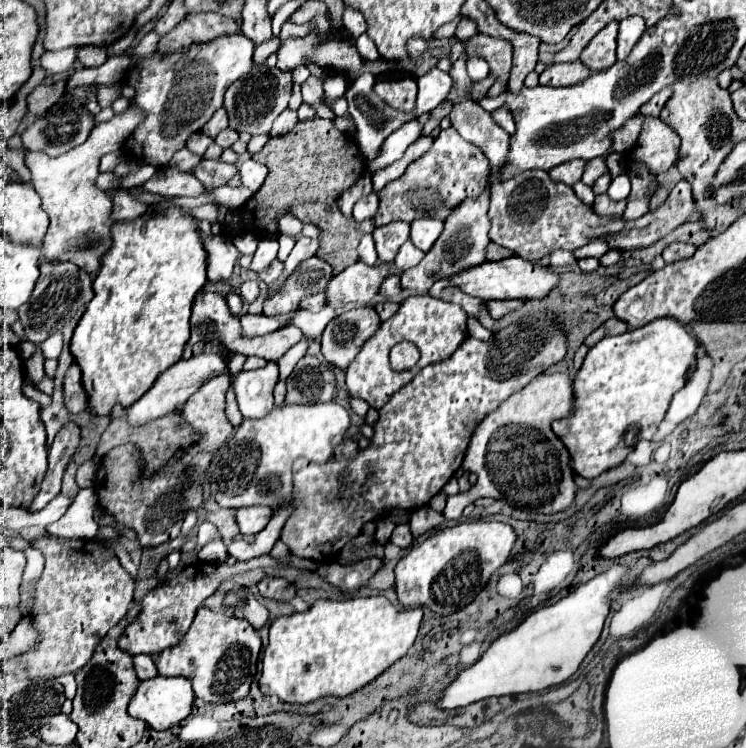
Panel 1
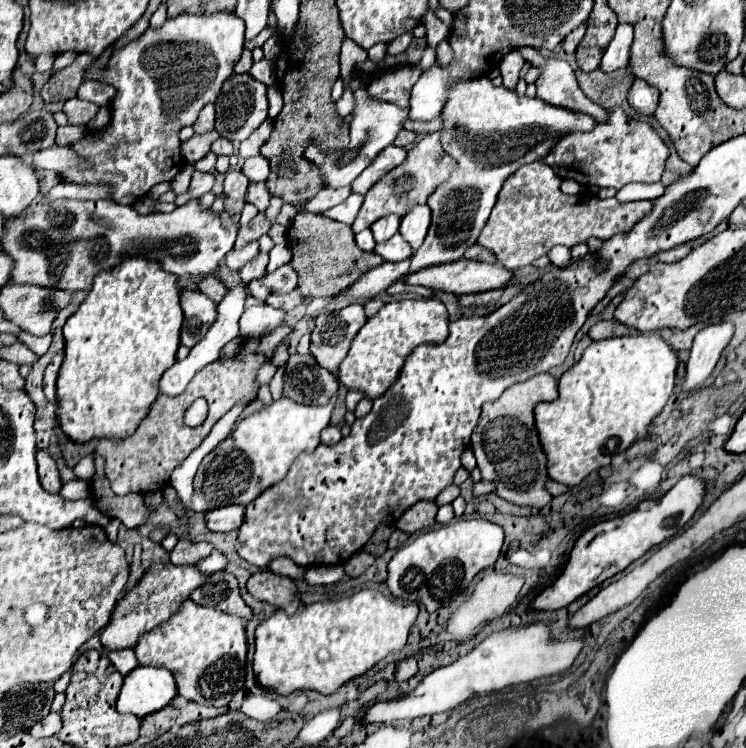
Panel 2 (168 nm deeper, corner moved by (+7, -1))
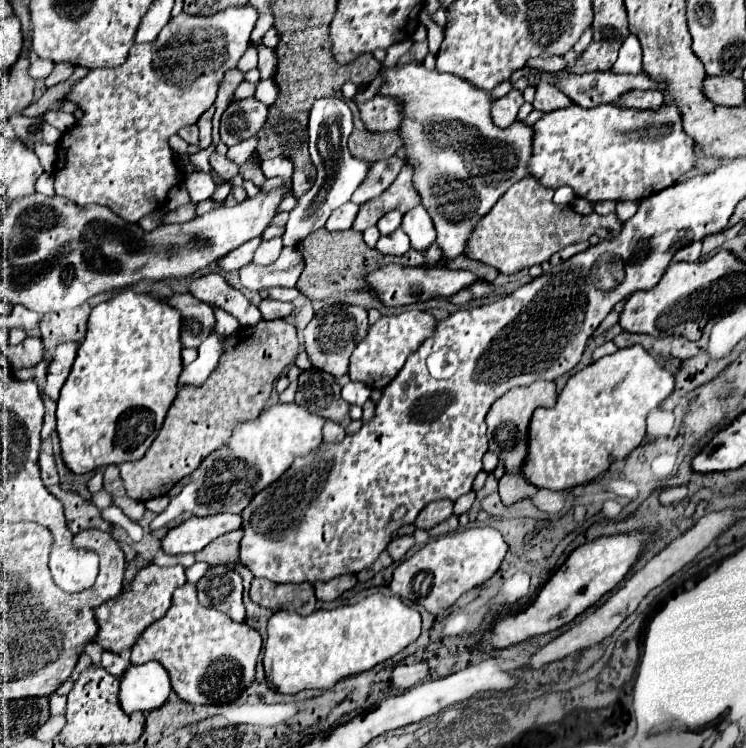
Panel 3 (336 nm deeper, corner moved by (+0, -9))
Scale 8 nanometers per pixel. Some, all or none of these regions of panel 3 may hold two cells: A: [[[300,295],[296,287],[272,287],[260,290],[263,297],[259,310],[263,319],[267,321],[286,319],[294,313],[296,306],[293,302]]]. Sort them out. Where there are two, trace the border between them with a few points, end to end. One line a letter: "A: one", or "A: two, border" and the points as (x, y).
A: two, border (263, 299), (270, 297), (290, 303)

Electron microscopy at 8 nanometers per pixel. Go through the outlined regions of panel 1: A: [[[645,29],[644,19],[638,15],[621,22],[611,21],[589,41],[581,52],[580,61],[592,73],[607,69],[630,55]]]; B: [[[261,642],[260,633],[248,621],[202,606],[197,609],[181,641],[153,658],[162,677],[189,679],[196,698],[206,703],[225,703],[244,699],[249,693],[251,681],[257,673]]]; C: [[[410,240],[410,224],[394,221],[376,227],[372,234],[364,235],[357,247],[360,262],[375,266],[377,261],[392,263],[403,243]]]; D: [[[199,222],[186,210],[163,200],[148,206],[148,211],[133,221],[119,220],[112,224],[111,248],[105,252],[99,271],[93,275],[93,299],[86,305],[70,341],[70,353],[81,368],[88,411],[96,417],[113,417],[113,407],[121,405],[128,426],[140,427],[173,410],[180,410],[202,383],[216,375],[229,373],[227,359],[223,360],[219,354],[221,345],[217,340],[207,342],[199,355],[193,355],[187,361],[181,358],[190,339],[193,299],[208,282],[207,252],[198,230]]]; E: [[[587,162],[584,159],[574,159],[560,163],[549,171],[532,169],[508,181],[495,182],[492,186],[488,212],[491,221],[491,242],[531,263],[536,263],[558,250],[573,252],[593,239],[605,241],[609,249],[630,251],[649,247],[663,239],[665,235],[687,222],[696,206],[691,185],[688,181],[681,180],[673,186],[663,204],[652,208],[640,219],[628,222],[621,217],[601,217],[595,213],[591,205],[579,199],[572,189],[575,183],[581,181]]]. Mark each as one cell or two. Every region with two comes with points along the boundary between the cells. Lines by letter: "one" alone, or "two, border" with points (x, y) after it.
A: two, border (619, 22), (615, 47), (615, 56), (618, 60)
B: one
C: two, border (372, 233), (377, 257), (380, 260)
D: two, border (181, 359), (169, 366), (142, 395), (123, 411)
E: two, border (548, 171), (548, 174), (555, 181), (562, 181), (571, 186)

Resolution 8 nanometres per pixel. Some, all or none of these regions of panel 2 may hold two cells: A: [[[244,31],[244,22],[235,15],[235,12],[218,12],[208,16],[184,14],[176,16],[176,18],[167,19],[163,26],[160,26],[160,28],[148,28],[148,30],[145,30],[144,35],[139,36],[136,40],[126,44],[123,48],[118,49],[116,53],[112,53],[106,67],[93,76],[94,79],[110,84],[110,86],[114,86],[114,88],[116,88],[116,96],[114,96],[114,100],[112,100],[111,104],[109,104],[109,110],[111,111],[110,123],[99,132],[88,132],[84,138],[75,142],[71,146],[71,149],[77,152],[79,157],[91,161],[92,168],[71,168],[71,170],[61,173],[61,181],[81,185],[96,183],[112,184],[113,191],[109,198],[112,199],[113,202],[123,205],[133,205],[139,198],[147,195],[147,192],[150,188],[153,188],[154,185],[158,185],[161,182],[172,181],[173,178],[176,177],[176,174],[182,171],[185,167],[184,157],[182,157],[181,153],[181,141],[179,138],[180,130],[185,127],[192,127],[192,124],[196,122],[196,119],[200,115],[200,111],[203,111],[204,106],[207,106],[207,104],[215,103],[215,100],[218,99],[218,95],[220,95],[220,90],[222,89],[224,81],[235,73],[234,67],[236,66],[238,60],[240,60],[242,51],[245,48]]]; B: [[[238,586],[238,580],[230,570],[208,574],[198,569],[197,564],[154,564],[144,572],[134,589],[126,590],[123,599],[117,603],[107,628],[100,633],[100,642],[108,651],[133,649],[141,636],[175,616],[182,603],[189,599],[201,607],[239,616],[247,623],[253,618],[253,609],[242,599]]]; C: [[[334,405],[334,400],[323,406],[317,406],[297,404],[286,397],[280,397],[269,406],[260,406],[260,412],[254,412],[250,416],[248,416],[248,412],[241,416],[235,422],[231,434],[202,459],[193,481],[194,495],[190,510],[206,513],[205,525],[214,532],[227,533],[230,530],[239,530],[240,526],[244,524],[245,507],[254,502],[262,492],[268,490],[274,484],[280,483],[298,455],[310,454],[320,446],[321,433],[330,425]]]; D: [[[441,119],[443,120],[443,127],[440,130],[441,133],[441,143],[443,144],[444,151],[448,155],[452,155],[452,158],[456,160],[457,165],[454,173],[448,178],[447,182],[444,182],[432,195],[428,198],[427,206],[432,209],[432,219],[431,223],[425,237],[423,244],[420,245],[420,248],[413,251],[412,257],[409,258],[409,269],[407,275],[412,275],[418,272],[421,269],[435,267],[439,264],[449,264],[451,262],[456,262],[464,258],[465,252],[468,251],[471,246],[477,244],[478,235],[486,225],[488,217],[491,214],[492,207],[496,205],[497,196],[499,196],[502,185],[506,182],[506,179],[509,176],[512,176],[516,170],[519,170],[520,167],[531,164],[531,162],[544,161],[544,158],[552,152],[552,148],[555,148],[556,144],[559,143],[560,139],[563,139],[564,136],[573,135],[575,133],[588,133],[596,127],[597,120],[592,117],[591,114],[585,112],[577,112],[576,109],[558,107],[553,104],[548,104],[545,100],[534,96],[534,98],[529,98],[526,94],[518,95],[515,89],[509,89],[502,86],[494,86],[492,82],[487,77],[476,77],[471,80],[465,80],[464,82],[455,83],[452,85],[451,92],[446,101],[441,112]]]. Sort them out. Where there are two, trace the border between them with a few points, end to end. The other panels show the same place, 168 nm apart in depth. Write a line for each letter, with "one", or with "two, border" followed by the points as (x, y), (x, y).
A: one
B: two, border (211, 574), (189, 596), (190, 598)
C: two, border (244, 507), (240, 504), (228, 504), (216, 507), (206, 513)
D: one

